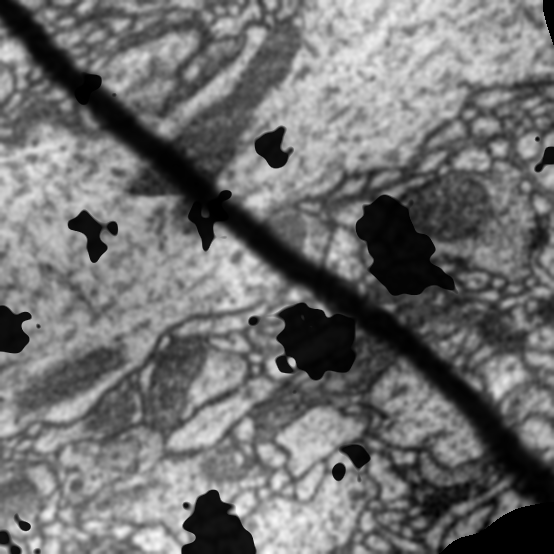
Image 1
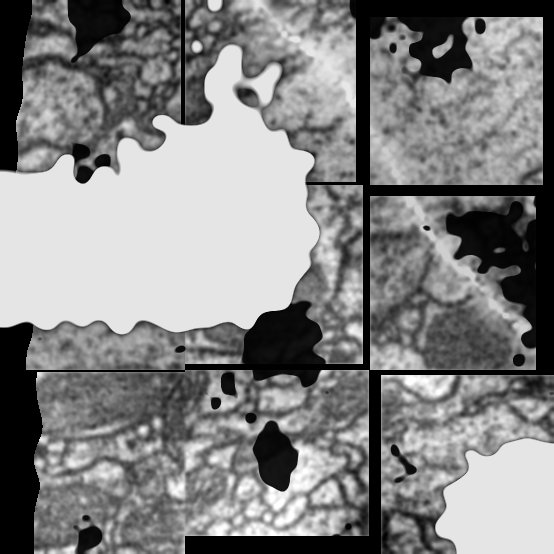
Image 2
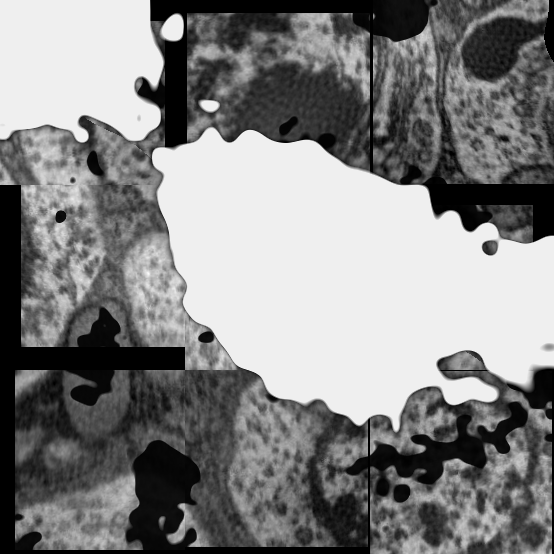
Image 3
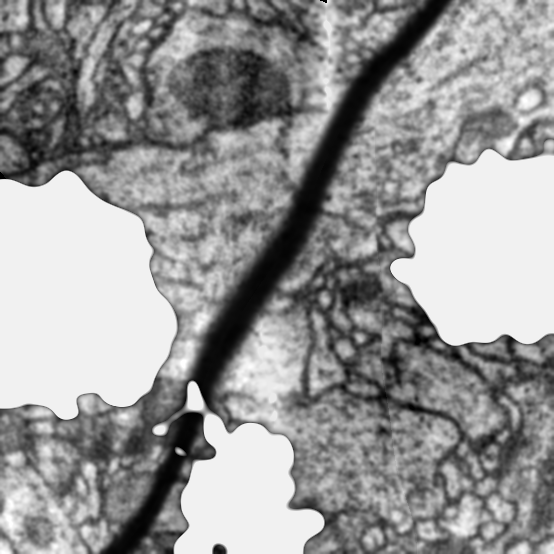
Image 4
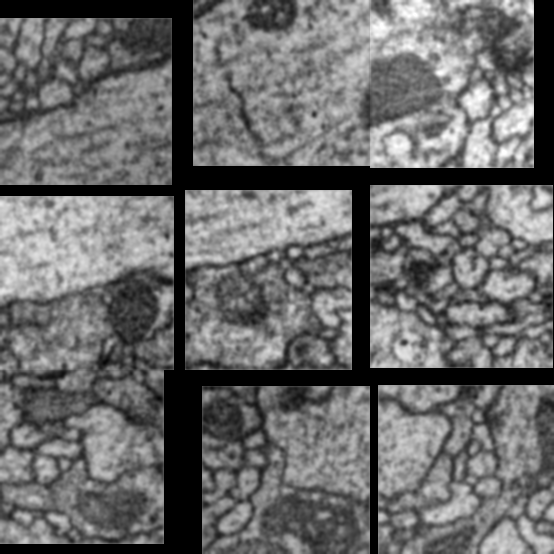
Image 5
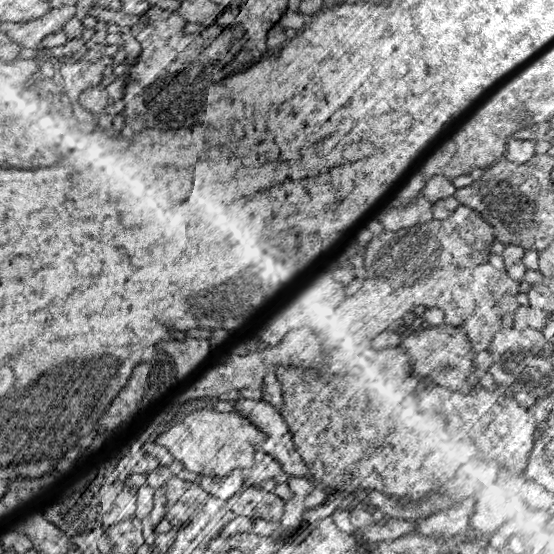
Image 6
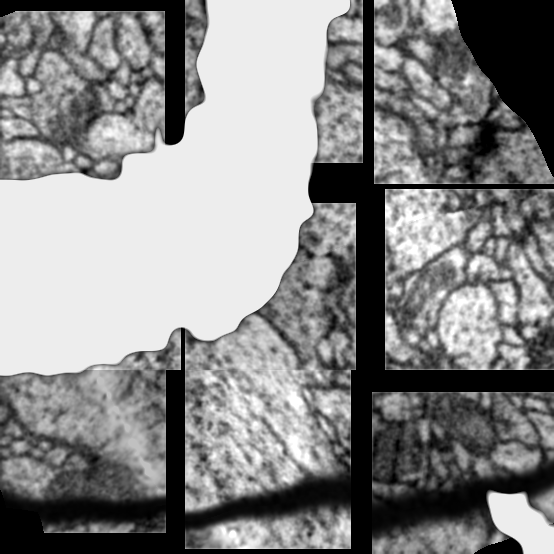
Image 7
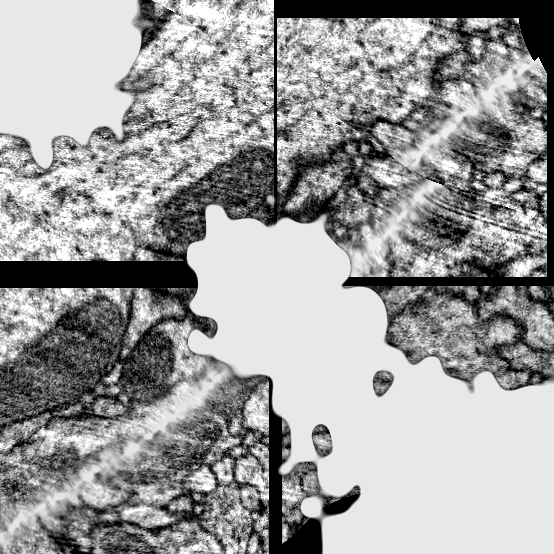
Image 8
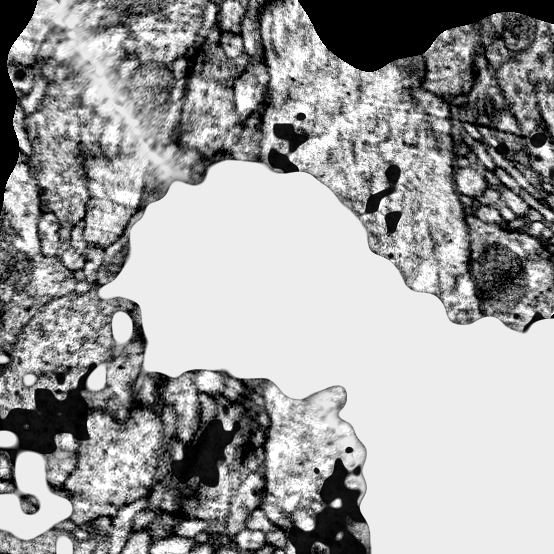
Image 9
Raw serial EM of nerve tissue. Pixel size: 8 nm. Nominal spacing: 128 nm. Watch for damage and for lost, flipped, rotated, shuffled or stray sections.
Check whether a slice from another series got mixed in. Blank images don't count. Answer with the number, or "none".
3

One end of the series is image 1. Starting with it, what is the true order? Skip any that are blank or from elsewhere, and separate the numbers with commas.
1, 2, 8, 6, 7, 4, 9, 5

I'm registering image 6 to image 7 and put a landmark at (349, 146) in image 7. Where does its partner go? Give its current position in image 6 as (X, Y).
(383, 435)

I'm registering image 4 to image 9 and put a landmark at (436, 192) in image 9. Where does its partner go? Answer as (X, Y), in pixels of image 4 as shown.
(151, 172)

